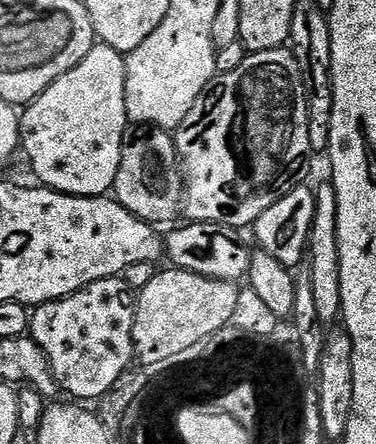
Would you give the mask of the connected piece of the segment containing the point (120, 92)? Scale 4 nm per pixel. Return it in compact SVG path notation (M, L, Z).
M97 42L82 57L74 69L62 73L41 93L35 101L27 104L20 115L20 145L22 155L28 158L32 171L43 186L67 195L107 196L115 188L118 165L122 161L124 140L130 124L126 113L126 65L124 55Z

